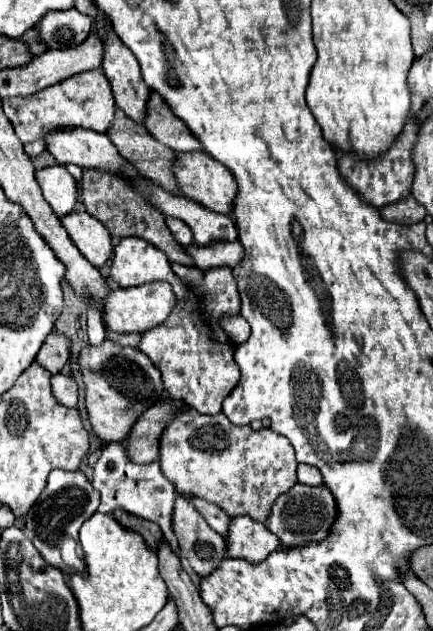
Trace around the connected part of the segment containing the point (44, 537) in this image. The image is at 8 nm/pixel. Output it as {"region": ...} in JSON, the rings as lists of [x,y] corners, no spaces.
{"region":[[[56,469],[50,473],[46,489],[42,491],[42,495],[38,497],[38,501],[30,507],[30,513],[26,513],[26,533],[30,535],[34,547],[40,551],[40,555],[44,557],[46,563],[62,569],[64,573],[72,573],[70,567],[62,561],[60,557],[60,549],[58,549],[58,539],[62,535],[66,537],[78,537],[78,529],[82,527],[82,523],[98,509],[100,505],[100,497],[98,491],[92,487],[92,483],[88,481],[88,477],[80,471],[62,471]]]}

